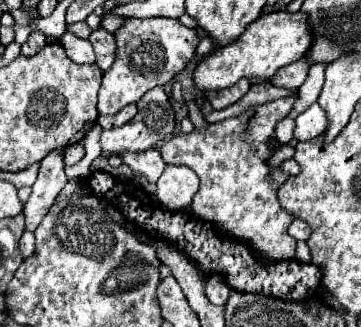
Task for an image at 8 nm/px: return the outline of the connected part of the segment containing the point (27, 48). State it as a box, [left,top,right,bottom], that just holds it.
[21,32,45,56]

